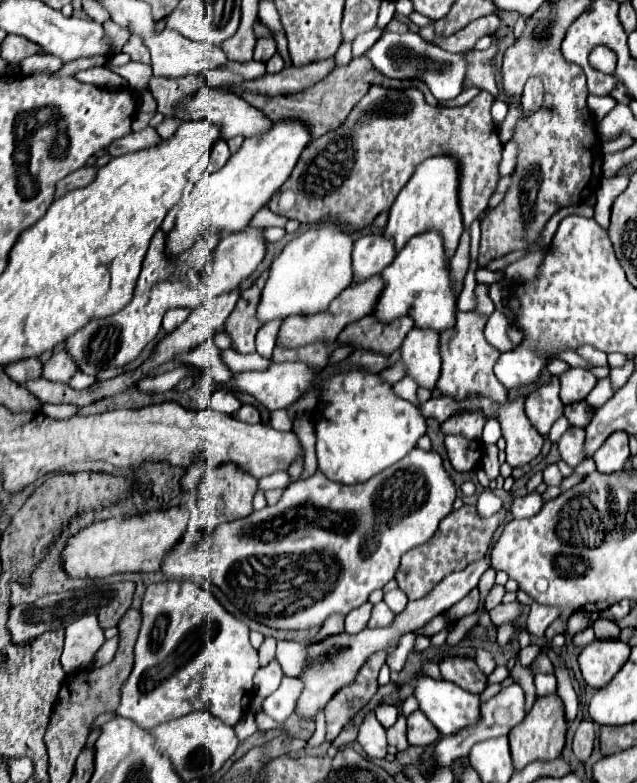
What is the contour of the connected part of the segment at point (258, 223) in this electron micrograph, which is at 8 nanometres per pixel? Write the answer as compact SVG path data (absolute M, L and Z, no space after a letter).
M262 206L256 214L254 214L254 220L248 224L248 226L254 226L254 228L268 228L268 226L284 226L288 220L284 216L278 216L274 212L270 212L266 206Z

